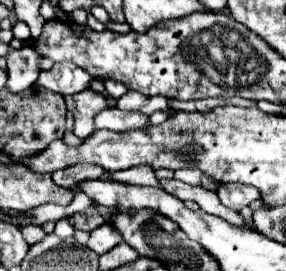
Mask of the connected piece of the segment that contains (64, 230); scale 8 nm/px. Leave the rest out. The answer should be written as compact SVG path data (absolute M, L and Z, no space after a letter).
M63 218L56 222L54 233L61 239L71 237L74 235L74 228L69 223L68 218Z

